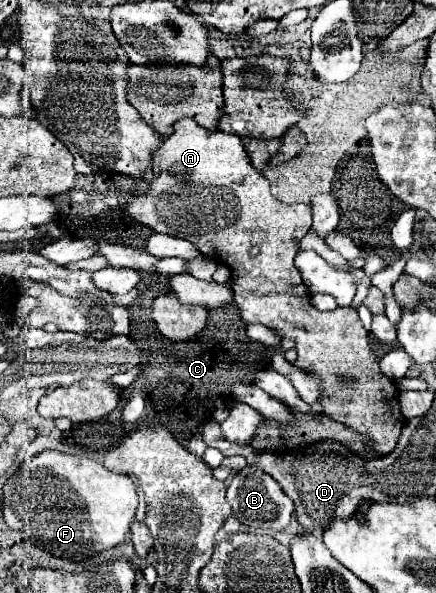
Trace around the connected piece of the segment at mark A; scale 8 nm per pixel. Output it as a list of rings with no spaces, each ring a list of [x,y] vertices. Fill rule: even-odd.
[[[188,117],[176,121],[174,133],[166,137],[156,149],[152,159],[152,173],[154,179],[150,183],[150,189],[142,195],[134,195],[128,201],[128,215],[132,215],[132,219],[136,219],[138,223],[148,225],[156,233],[168,233],[172,237],[188,239],[202,255],[214,253],[216,261],[228,263],[234,281],[234,303],[240,307],[242,319],[246,323],[268,325],[282,335],[294,337],[298,359],[292,365],[318,377],[322,387],[322,393],[318,397],[322,413],[356,431],[362,441],[374,451],[374,455],[388,455],[396,447],[400,431],[404,427],[396,383],[380,371],[378,359],[368,343],[368,331],[364,329],[356,309],[336,307],[334,311],[322,313],[312,307],[310,291],[308,287],[304,287],[300,271],[294,265],[298,241],[312,225],[310,205],[284,205],[274,199],[268,189],[268,179],[250,165],[240,137],[222,131],[208,131]],[[252,247],[260,247],[260,253],[256,257],[250,255]],[[340,379],[344,379],[346,385],[342,385]]]

